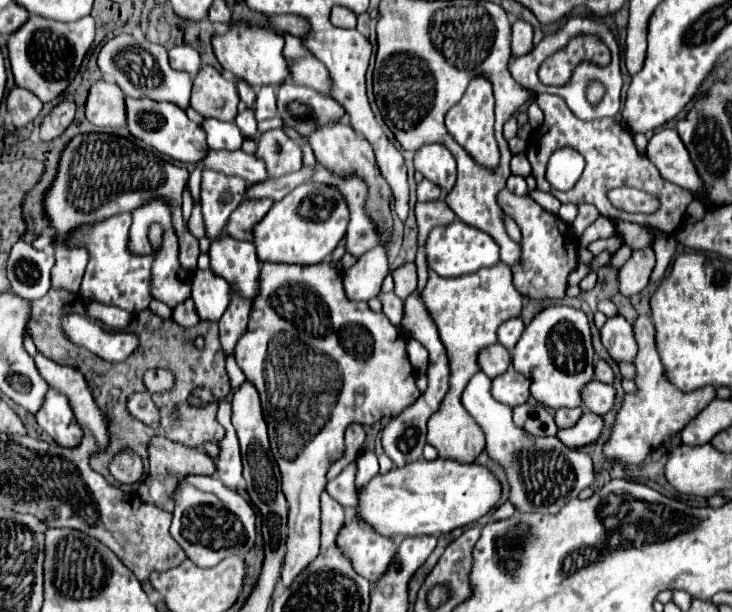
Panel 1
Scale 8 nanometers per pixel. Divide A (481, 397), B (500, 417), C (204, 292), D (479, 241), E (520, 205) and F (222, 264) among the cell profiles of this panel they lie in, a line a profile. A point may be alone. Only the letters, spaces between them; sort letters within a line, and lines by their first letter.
A B
C
D
E
F

